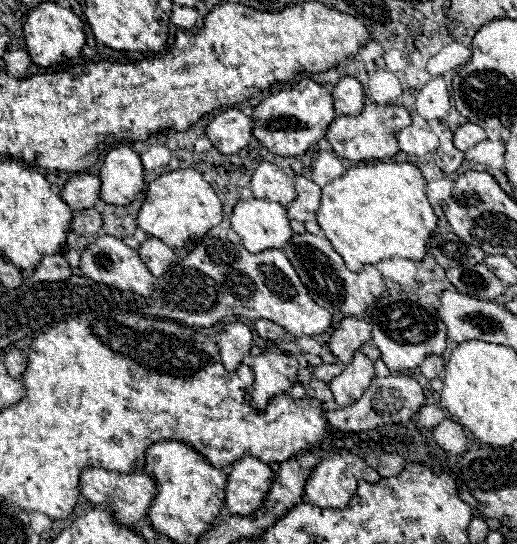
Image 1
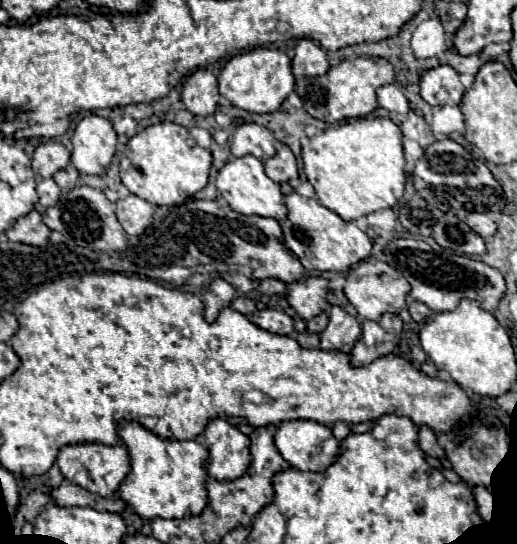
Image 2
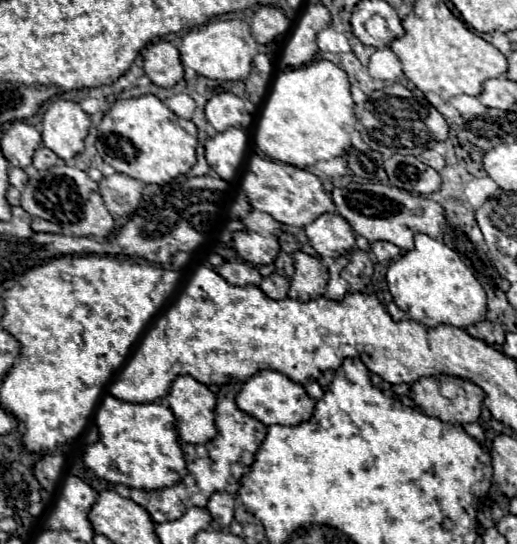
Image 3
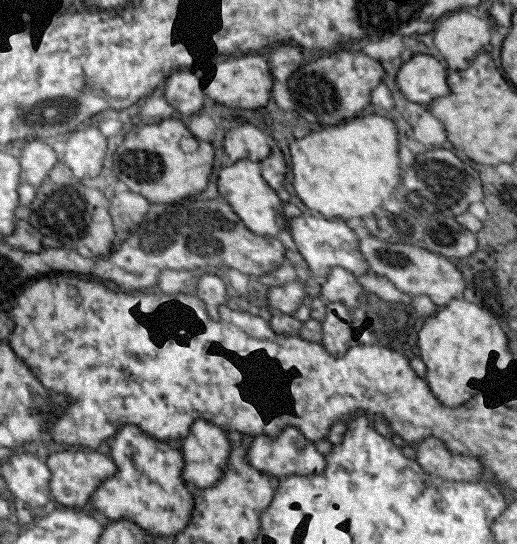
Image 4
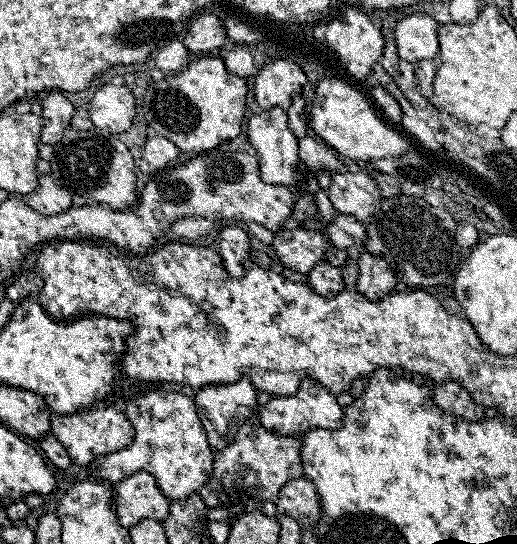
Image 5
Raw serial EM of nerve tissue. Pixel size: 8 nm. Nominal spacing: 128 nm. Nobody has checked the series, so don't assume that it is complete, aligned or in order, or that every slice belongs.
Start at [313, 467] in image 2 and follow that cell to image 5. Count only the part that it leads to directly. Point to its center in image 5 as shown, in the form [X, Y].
[312, 407]

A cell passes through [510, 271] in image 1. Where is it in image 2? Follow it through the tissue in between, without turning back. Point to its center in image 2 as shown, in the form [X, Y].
[480, 223]

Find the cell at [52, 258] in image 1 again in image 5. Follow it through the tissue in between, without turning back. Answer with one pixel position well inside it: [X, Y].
[51, 199]

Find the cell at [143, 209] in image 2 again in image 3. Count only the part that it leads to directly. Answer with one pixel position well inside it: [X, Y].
[121, 194]

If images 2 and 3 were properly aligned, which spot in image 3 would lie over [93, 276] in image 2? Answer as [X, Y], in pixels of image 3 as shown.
[86, 259]

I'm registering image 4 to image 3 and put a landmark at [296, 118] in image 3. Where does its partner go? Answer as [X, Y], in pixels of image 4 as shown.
[345, 171]

